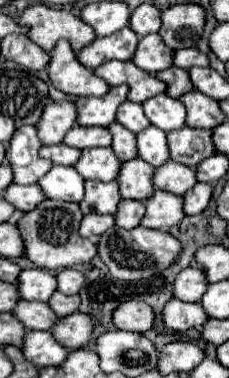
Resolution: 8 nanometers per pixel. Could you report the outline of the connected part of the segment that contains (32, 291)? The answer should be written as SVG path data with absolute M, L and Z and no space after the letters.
M24 269L18 277L18 291L20 297L26 301L48 301L50 295L56 291L56 277L46 269Z

